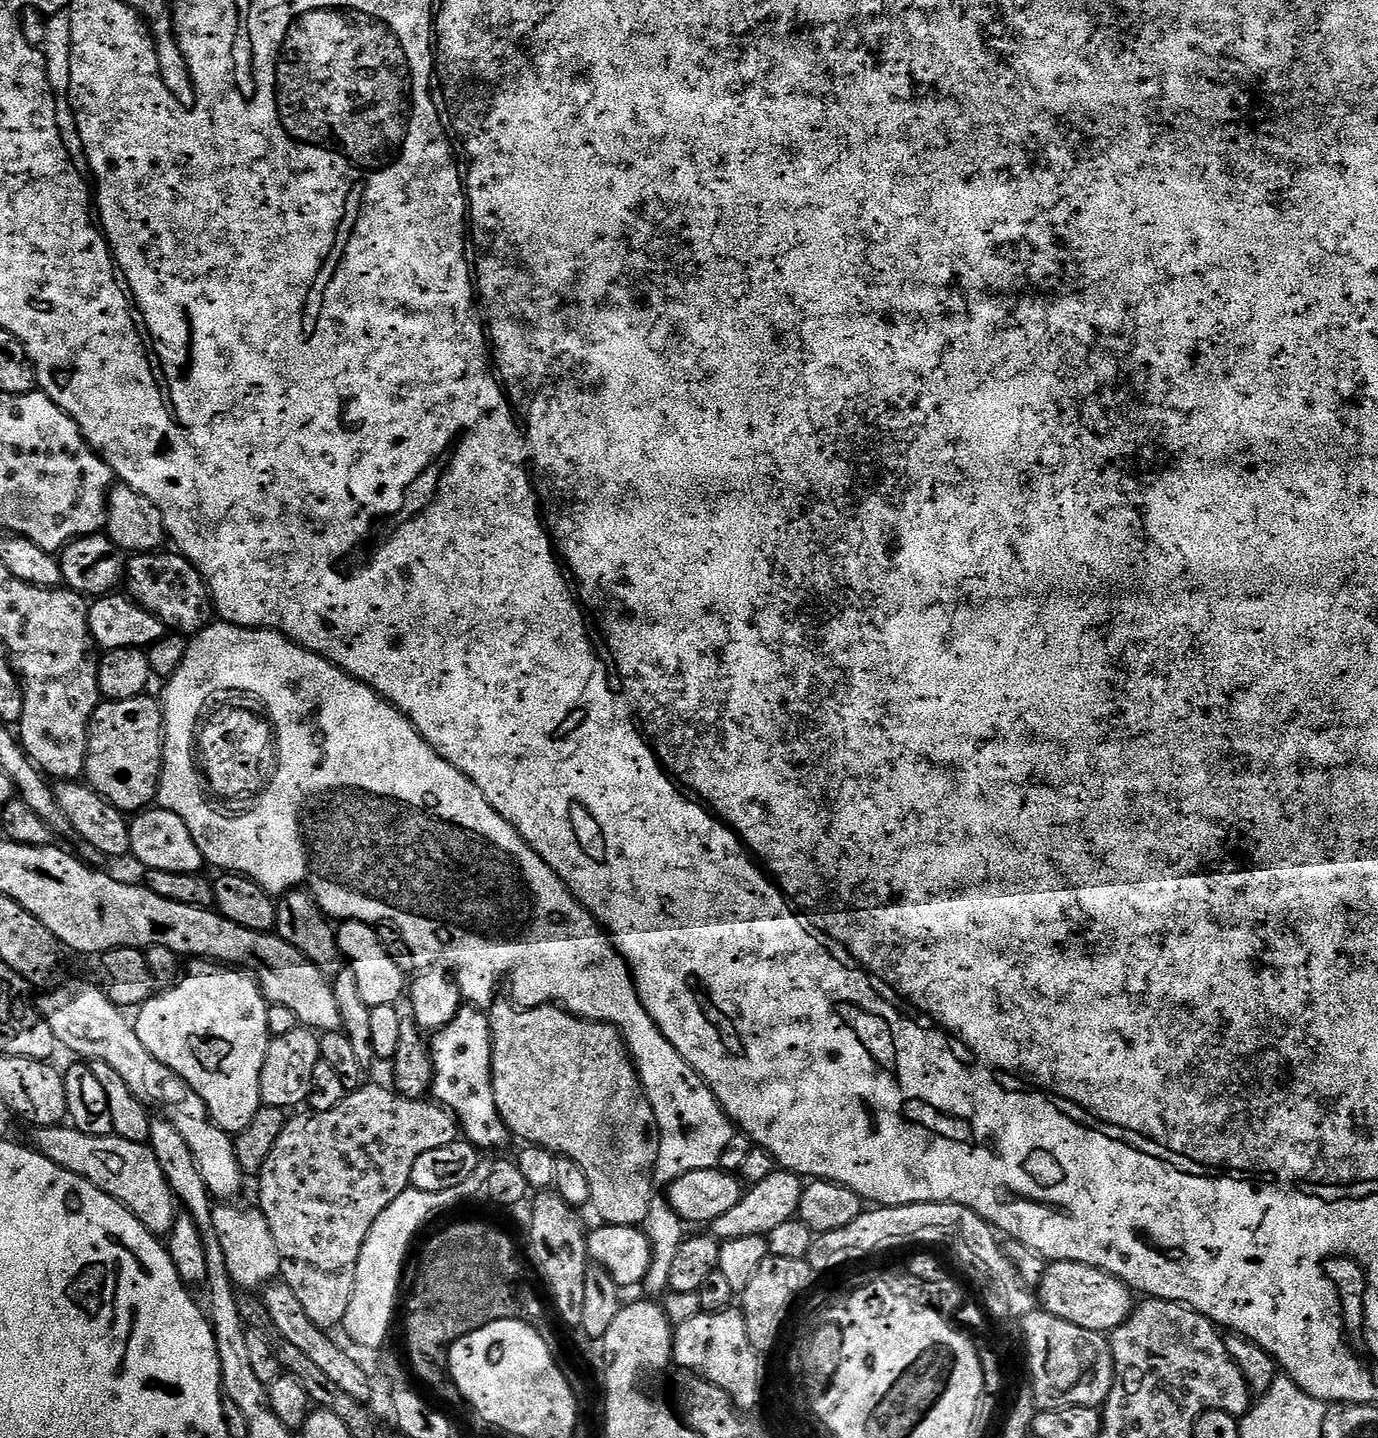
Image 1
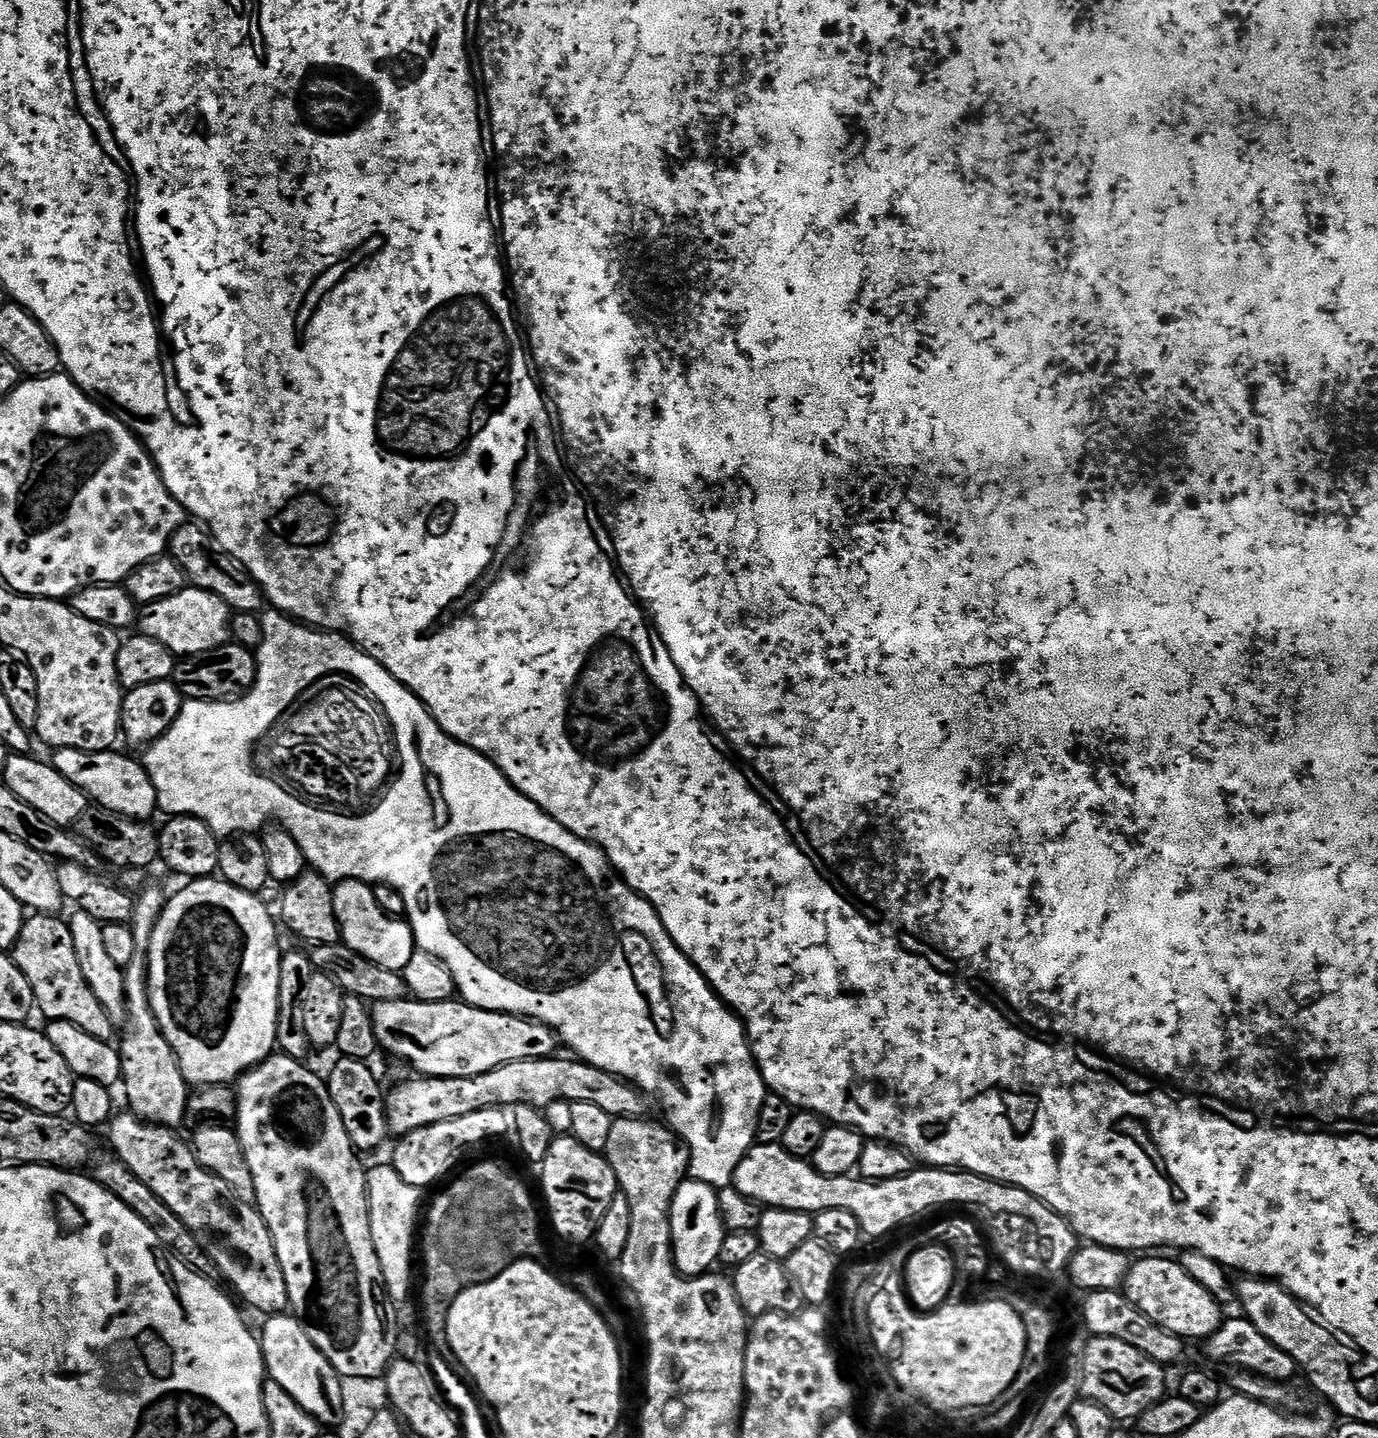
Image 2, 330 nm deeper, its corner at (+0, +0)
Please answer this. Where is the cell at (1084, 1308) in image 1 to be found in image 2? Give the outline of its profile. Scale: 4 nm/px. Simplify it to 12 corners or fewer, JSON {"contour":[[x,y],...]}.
{"contour":[[1133,1259],[1124,1296],[1185,1342],[1220,1328],[1222,1305],[1179,1259]]}

